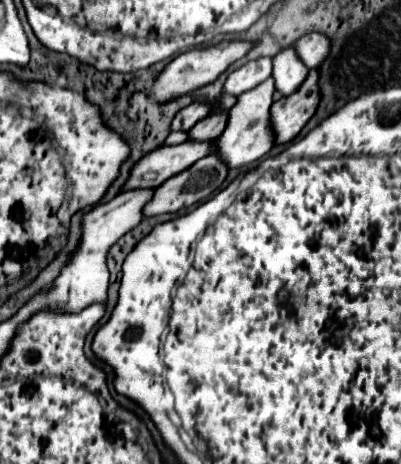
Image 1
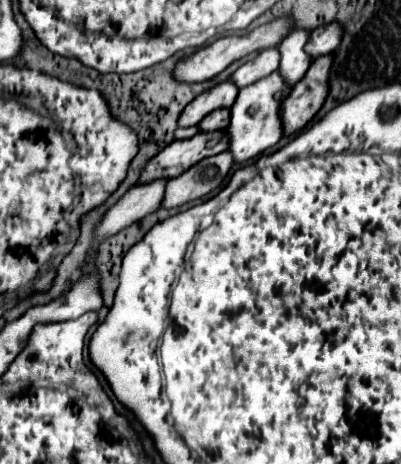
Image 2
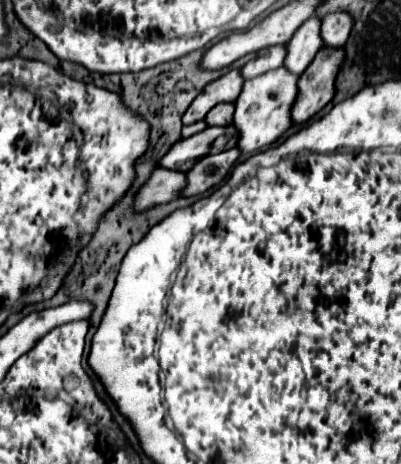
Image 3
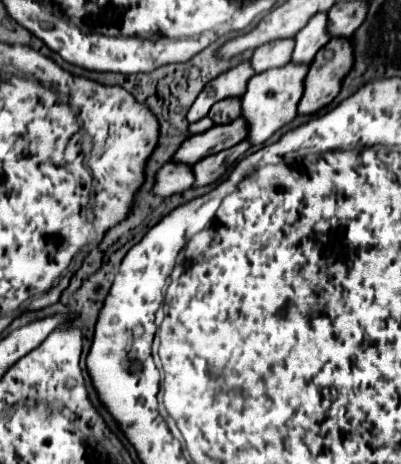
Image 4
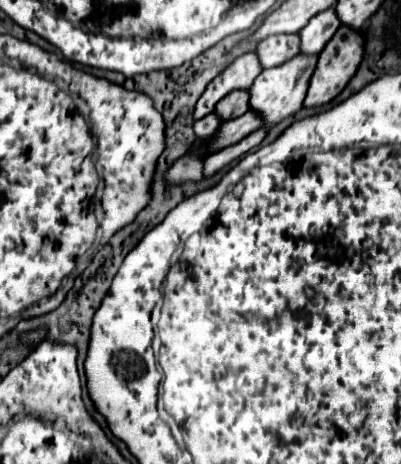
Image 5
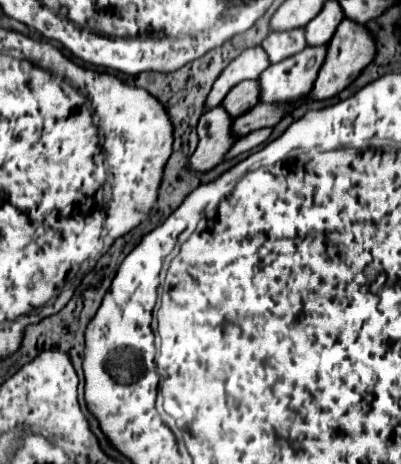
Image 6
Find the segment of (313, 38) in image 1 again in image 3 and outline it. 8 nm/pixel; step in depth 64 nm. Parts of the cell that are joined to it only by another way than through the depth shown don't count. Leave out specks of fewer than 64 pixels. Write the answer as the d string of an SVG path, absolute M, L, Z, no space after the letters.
M338 12L338 14L328 14L322 18L322 28L320 28L320 36L326 48L338 48L348 40L352 28L352 18L346 12Z

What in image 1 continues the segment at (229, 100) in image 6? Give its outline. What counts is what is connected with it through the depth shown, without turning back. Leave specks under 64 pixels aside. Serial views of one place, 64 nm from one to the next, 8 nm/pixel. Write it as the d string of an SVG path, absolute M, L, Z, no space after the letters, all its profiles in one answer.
M210 114L204 120L196 122L192 130L188 130L188 140L200 140L200 142L212 142L216 140L228 122L228 114Z

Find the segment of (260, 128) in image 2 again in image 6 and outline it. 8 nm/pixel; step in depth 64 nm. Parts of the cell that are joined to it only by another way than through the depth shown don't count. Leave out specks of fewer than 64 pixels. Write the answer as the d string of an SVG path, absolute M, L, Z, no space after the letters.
M306 46L302 52L268 66L260 78L260 94L258 102L264 104L296 104L308 96L316 74L324 62L326 46L310 48Z

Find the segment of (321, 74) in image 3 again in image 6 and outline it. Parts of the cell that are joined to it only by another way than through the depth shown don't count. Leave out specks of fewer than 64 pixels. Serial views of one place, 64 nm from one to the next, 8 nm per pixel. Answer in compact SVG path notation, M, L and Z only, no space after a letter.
M342 20L336 34L328 42L328 58L324 60L324 64L318 72L314 88L308 94L308 100L328 100L328 98L340 94L350 82L356 80L356 76L362 72L362 68L372 58L374 58L374 38L368 34L368 30L352 20Z

